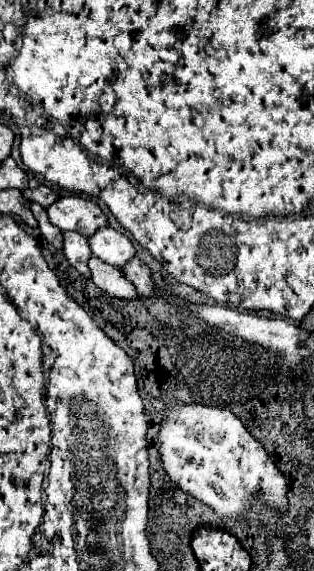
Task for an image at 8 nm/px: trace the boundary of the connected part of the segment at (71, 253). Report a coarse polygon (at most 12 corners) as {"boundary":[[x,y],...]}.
{"boundary":[[65,232],[65,258],[85,278],[91,258],[87,238]]}

